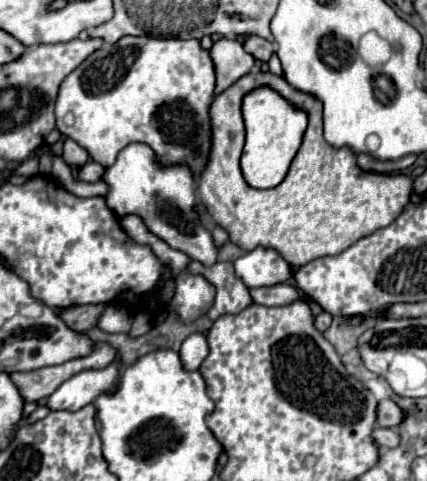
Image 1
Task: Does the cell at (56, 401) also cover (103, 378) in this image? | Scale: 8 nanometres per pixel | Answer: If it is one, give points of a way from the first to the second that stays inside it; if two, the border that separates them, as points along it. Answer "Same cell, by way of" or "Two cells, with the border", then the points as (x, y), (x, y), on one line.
Same cell, by way of (65, 393), (89, 379)

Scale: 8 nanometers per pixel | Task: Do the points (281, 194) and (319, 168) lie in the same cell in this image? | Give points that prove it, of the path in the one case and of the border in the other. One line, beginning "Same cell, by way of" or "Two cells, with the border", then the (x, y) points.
Same cell, by way of (297, 175)

